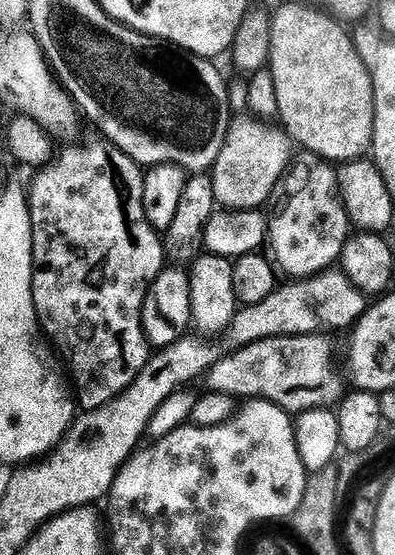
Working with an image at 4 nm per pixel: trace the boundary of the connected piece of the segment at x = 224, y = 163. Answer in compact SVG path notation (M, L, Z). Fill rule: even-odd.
M246 114L240 118L232 119L231 129L227 135L225 146L221 146L221 154L215 160L213 167L213 179L216 188L218 203L227 210L259 210L263 203L272 199L275 187L283 179L285 173L292 167L291 148L293 141L282 127L268 122L263 118L256 118L254 115Z

